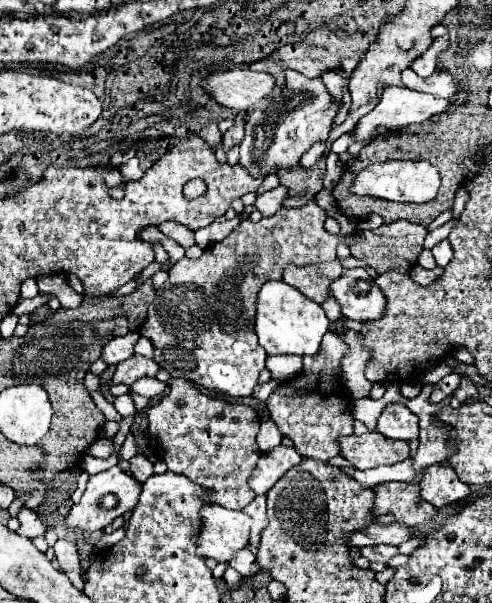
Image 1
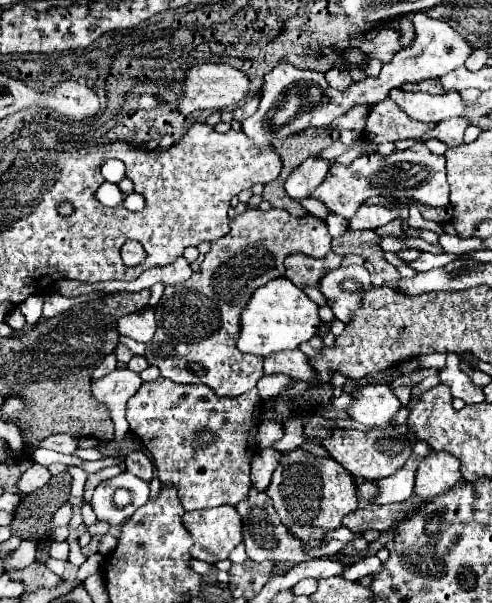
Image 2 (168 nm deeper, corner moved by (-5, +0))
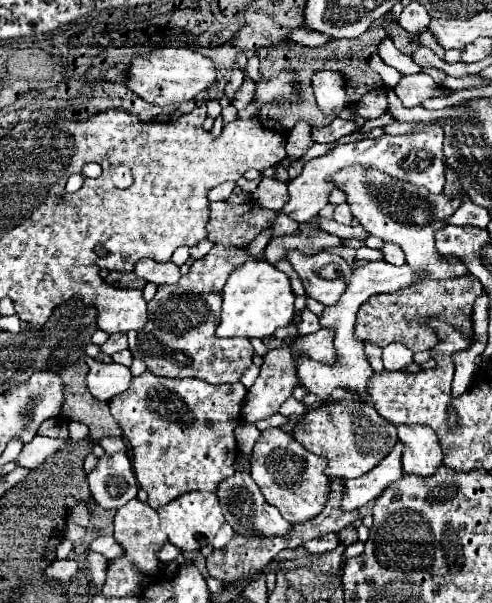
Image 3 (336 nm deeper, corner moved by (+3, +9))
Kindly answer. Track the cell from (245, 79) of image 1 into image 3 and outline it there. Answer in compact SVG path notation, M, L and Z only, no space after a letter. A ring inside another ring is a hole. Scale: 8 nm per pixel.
M167 47L157 53L135 55L127 73L129 73L129 87L147 103L161 107L191 101L217 81L215 63L209 57L203 57L189 49L175 49L175 47Z

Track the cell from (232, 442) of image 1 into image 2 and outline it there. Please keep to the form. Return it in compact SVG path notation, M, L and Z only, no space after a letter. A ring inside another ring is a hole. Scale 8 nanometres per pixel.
M167 378L143 382L127 402L127 422L151 452L163 486L175 486L185 510L213 508L245 500L251 488L249 466L255 456L261 398L249 390L239 398L219 398L203 384L175 384Z

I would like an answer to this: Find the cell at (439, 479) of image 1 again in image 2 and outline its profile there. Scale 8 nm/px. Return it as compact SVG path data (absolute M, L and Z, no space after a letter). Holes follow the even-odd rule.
M431 450L431 454L423 458L417 468L415 494L421 500L431 500L433 496L451 490L461 480L459 460L453 454Z

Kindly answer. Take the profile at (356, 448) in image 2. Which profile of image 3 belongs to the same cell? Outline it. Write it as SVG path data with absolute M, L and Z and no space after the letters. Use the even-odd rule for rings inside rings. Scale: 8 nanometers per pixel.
M345 393L337 403L323 403L323 407L309 411L303 419L295 425L293 437L311 453L323 455L329 459L325 473L329 477L353 479L369 473L373 467L381 463L395 447L397 429L387 419L383 419L373 405L359 397L351 397Z

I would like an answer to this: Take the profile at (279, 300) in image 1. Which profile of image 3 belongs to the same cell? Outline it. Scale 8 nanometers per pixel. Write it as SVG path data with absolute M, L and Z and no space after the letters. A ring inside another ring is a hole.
M247 261L225 283L223 311L217 327L217 337L245 337L265 339L275 333L277 327L287 327L295 317L295 293L283 271L271 267L267 261Z

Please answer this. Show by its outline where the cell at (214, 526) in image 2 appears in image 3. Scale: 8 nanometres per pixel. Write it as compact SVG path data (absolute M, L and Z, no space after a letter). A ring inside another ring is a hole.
M185 493L183 497L171 501L171 505L165 505L157 511L161 517L163 531L169 535L169 541L183 551L199 551L211 545L217 531L225 523L225 517L221 513L221 501L215 493Z

